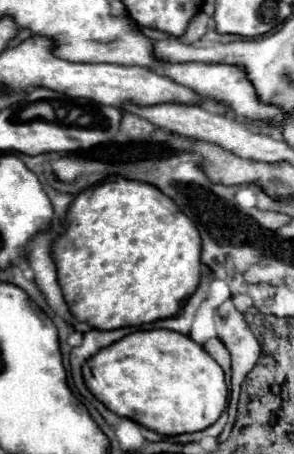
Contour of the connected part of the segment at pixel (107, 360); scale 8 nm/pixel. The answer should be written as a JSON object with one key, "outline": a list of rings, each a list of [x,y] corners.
{"outline":[[[135,331],[103,347],[83,365],[87,389],[113,413],[159,435],[193,433],[213,425],[227,405],[225,375],[191,337],[169,331]]]}

